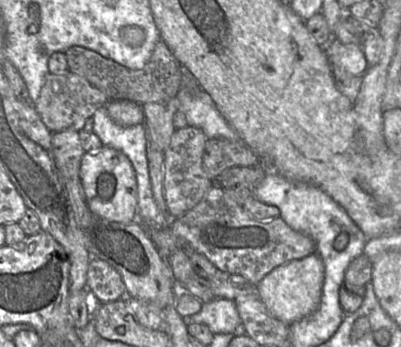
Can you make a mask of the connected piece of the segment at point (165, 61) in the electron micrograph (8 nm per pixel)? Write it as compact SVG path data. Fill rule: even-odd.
M162 39L156 44L148 63L140 70L129 70L81 46L72 46L64 54L68 70L86 78L93 86L101 90L107 96L108 103L128 100L143 106L146 103L167 102L175 98L182 84L182 66Z

